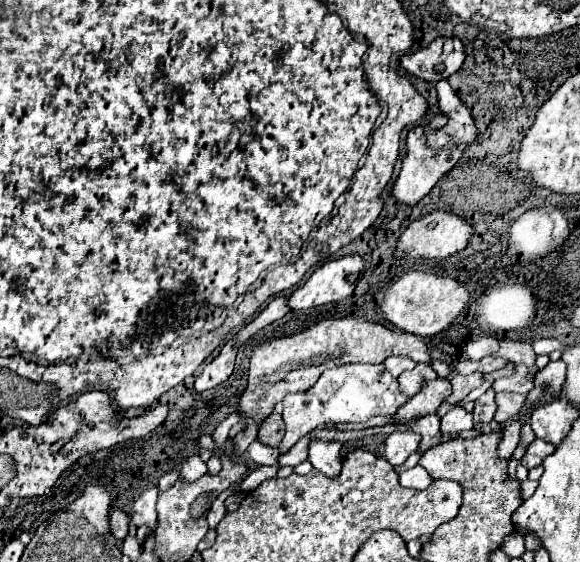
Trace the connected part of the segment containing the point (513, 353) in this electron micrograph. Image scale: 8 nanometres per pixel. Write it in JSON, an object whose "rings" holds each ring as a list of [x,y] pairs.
{"rings":[[[501,340],[501,348],[495,356],[501,356],[513,364],[523,364],[527,368],[535,366],[537,354],[533,352],[529,342],[517,342],[517,340]]]}

